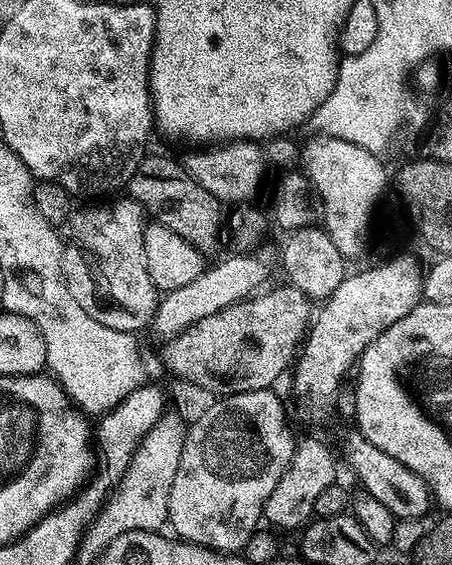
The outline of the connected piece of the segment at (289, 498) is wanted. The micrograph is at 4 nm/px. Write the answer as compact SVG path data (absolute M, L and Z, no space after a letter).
M316 439L295 444L290 463L264 504L263 520L280 529L301 528L312 516L316 499L326 487L337 484L336 467L326 446Z

